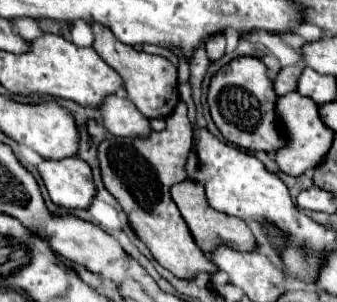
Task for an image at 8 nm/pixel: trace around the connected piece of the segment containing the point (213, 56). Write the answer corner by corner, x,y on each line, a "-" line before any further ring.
218,33
216,37
208,37
206,41
206,51
208,51
208,57
210,61
216,61
224,55
224,49
226,49
226,35
224,33

